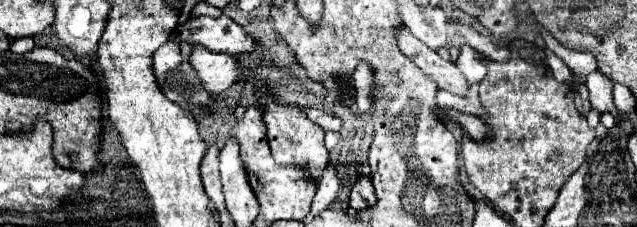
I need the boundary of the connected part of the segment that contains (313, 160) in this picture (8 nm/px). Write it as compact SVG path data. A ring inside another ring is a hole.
M254 86L254 96L258 100L258 108L262 110L262 120L266 126L266 138L270 144L270 152L276 164L296 164L304 170L306 178L312 184L322 180L322 172L328 166L328 150L324 148L324 130L310 122L306 110L300 104L282 102L270 86Z

